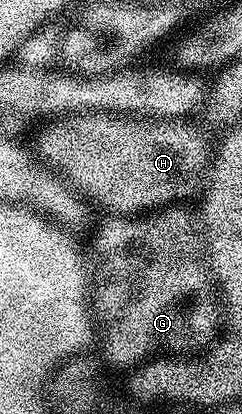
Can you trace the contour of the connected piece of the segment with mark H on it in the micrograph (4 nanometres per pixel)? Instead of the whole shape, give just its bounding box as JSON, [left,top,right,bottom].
[33,114,213,217]

